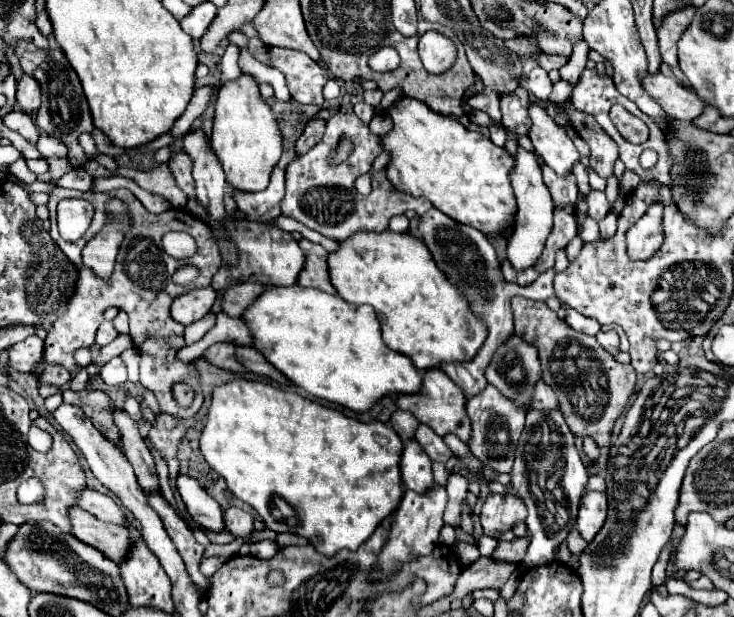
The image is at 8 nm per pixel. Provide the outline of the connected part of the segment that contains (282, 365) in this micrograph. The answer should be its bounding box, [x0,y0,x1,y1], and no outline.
[244,285,422,413]

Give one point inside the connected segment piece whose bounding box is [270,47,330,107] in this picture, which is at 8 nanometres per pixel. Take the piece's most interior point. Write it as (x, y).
(305, 79)

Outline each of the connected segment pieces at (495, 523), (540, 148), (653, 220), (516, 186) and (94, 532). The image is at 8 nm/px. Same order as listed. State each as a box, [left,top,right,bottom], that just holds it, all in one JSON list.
[[480,495,526,541],[530,105,580,177],[626,203,664,261],[508,147,554,269],[70,507,130,563]]

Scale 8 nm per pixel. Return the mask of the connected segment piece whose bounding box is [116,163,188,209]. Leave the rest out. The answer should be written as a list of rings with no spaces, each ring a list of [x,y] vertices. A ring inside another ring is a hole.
[[[160,165],[156,169],[148,169],[148,171],[138,171],[138,169],[126,169],[126,167],[118,167],[118,173],[122,177],[134,179],[142,189],[150,191],[150,193],[158,193],[164,195],[173,208],[184,208],[188,202],[186,193],[182,193],[178,189],[178,185],[174,183],[174,177],[168,169],[168,165]]]

